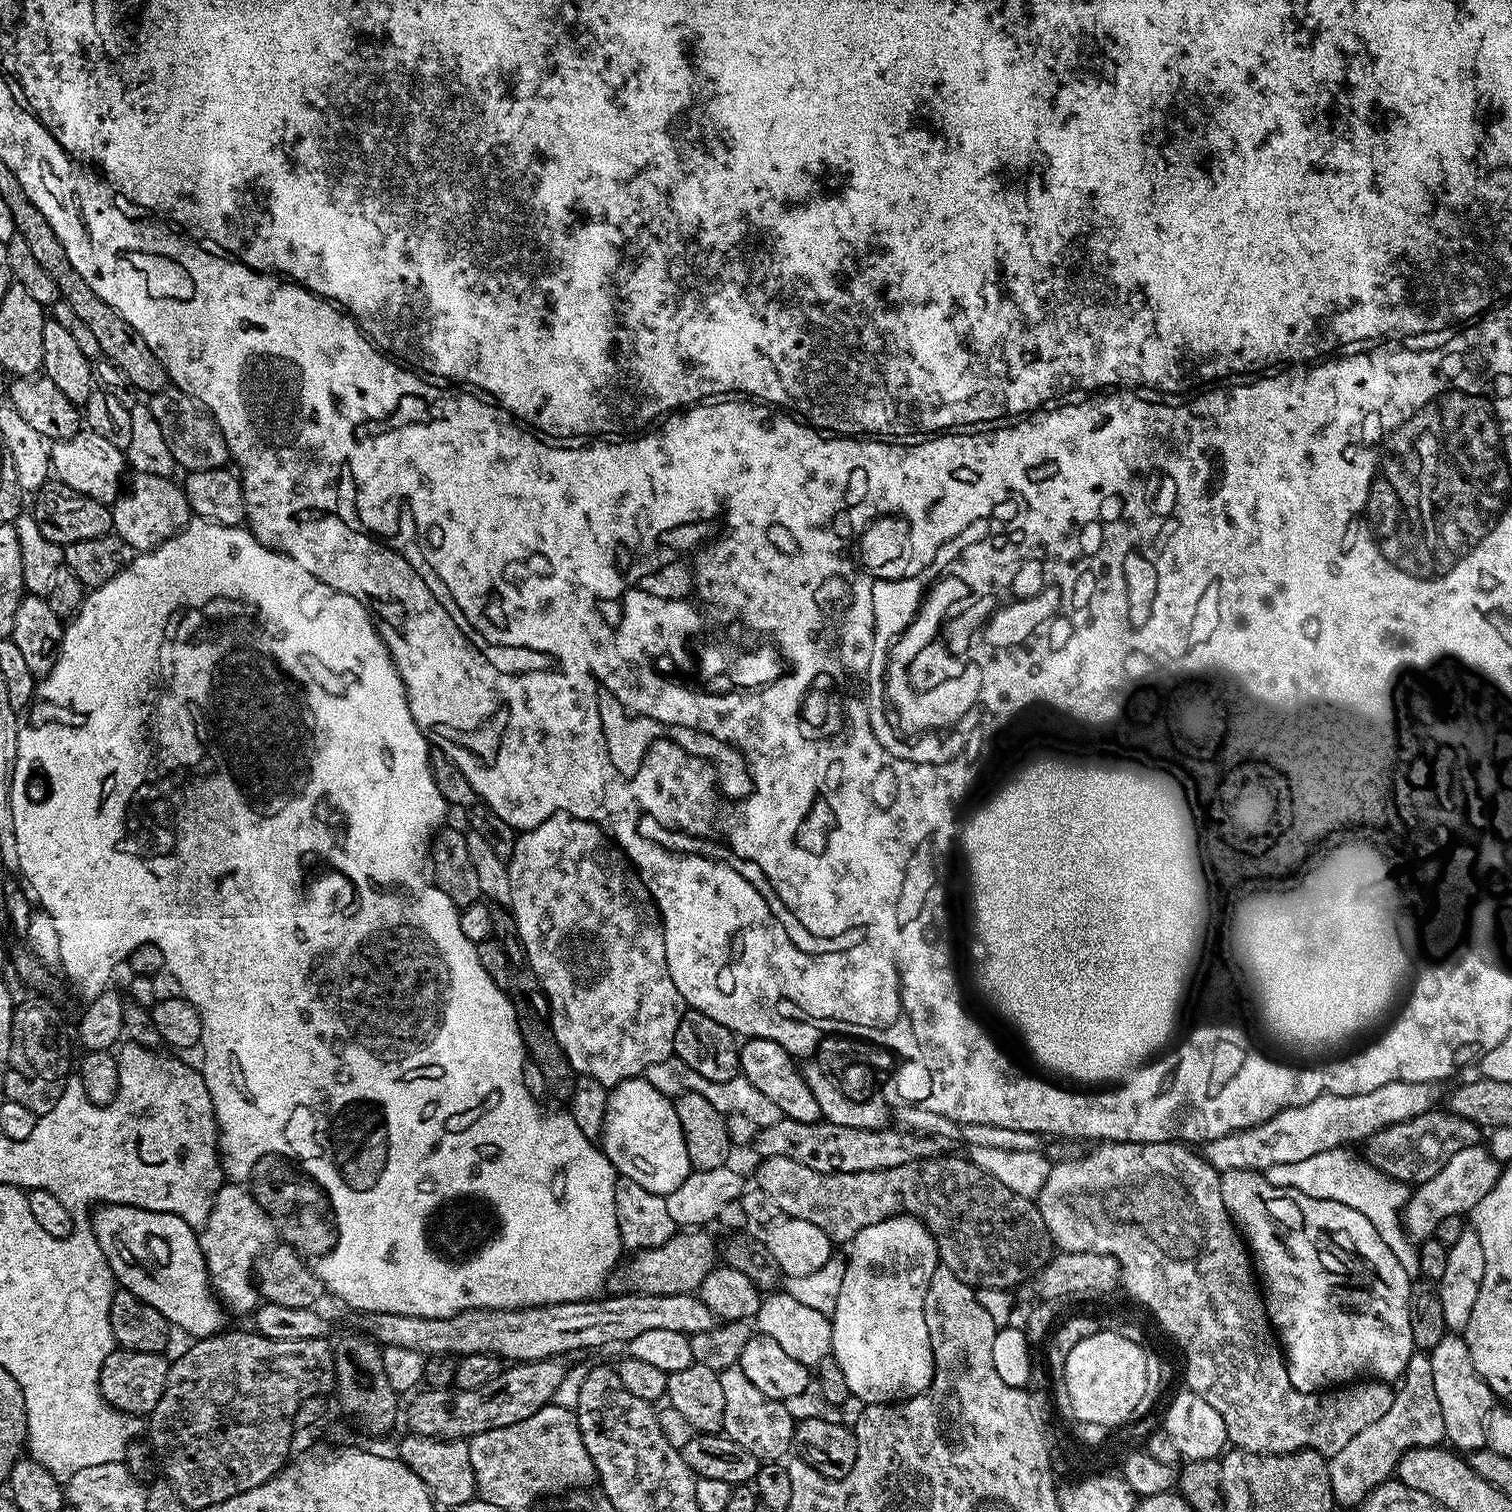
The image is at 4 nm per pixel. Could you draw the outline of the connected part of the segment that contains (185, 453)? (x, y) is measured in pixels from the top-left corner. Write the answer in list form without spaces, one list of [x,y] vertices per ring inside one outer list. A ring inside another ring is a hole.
[[[169,386],[162,392],[151,393],[150,407],[154,418],[160,420],[166,446],[170,446],[170,454],[174,454],[181,469],[184,468],[188,472],[214,470],[229,463],[226,438],[218,422],[212,417],[211,410],[202,402],[198,402],[190,394],[181,392],[175,386]]]

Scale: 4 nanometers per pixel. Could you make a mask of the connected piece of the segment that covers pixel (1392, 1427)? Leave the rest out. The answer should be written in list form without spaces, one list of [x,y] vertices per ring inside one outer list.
[[[1419,1350],[1413,1351],[1412,1357],[1406,1362],[1406,1370],[1399,1384],[1395,1389],[1394,1402],[1390,1402],[1390,1410],[1386,1415],[1378,1418],[1378,1422],[1366,1426],[1366,1430],[1362,1430],[1362,1434],[1358,1434],[1358,1438],[1350,1438],[1349,1444],[1342,1446],[1342,1450],[1338,1450],[1338,1454],[1331,1457],[1328,1465],[1328,1477],[1332,1483],[1332,1495],[1337,1505],[1359,1506],[1363,1504],[1365,1498],[1379,1484],[1383,1484],[1395,1473],[1396,1464],[1411,1448],[1435,1448],[1445,1443],[1442,1406],[1438,1403],[1438,1394],[1434,1394],[1434,1366],[1431,1355]]]

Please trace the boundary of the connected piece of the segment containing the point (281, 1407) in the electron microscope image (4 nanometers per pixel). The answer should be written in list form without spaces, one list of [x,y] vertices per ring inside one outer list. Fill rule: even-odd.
[[[221,1330],[214,1336],[205,1336],[192,1342],[192,1345],[177,1360],[171,1361],[168,1369],[168,1381],[162,1390],[162,1398],[158,1398],[158,1406],[150,1413],[146,1424],[146,1436],[152,1439],[152,1448],[164,1467],[163,1479],[172,1485],[172,1489],[182,1498],[182,1502],[190,1510],[207,1510],[218,1502],[226,1502],[226,1498],[234,1498],[246,1490],[254,1490],[254,1486],[262,1486],[272,1476],[279,1476],[284,1465],[290,1459],[288,1451],[292,1448],[292,1432],[296,1422],[296,1411],[302,1402],[311,1396],[322,1396],[331,1393],[336,1387],[336,1371],[334,1370],[334,1348],[324,1338],[305,1338],[302,1342],[278,1342],[260,1335],[255,1330],[249,1332],[228,1332]]]

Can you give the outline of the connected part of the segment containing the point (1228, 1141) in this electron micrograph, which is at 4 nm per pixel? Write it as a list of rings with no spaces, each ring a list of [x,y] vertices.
[[[1395,1080],[1366,1094],[1319,1096],[1314,1098],[1314,1102],[1306,1102],[1297,1108],[1283,1108],[1258,1126],[1243,1128],[1208,1141],[1203,1145],[1202,1155],[1211,1168],[1221,1174],[1234,1170],[1264,1172],[1270,1166],[1306,1162],[1306,1158],[1314,1158],[1314,1154],[1335,1152],[1348,1146],[1344,1144],[1367,1141],[1368,1137],[1383,1128],[1433,1111],[1437,1107],[1440,1088],[1441,1085],[1436,1082],[1427,1084]]]

